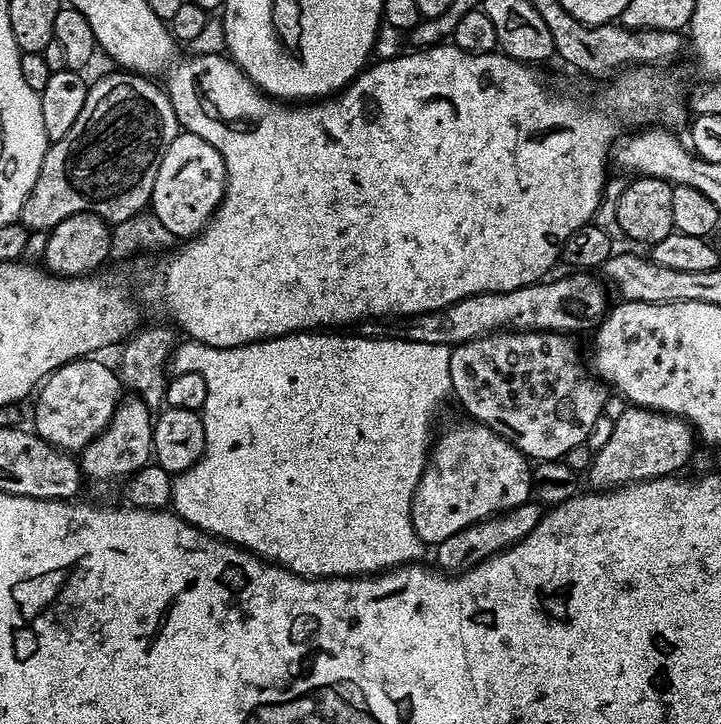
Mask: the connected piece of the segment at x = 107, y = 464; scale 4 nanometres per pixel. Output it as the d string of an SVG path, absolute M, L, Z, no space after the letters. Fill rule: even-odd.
M128 394L121 399L114 410L112 421L108 427L98 433L94 439L79 453L78 463L80 471L96 484L108 484L111 480L123 481L142 466L146 466L152 459L152 421L153 413L135 394Z

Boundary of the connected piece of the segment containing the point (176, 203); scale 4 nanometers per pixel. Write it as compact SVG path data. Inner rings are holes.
M181 131L174 138L174 142L170 142L162 158L162 166L158 166L150 211L156 215L158 222L162 222L162 226L166 226L166 230L170 230L174 238L194 237L204 231L216 212L224 196L227 177L222 154L218 154L218 150L210 146L210 142L198 138L198 134L193 132Z

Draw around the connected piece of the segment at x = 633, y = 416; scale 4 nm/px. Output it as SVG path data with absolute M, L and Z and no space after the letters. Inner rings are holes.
M625 407L625 412L612 424L601 448L595 449L586 477L593 489L607 490L639 480L653 480L659 476L679 473L688 464L698 437L688 421L681 416L668 416L649 408Z

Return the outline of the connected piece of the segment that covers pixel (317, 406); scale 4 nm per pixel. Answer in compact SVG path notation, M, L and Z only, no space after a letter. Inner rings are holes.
M324 330L289 332L287 336L275 336L272 340L257 340L254 344L243 344L237 348L215 348L214 346L206 346L205 344L199 344L196 340L189 339L177 343L175 350L172 351L171 367L176 370L202 370L206 378L206 402L202 409L206 446L204 447L202 458L198 458L198 462L194 462L194 466L190 466L190 470L175 473L172 481L172 503L170 508L177 516L181 516L187 524L201 528L203 532L208 532L211 536L218 536L221 540L228 541L229 544L236 544L240 548L251 552L252 555L260 557L261 560L275 562L281 568L290 570L299 576L323 578L326 576L367 576L378 572L387 572L389 568L398 568L401 564L411 564L421 559L420 551L422 551L422 545L418 534L414 530L414 522L412 521L412 499L414 498L414 490L424 473L424 468L428 464L430 455L430 439L428 440L428 435L432 432L432 423L436 420L436 411L439 410L440 403L447 396L451 397L453 395L452 383L450 382L450 354L452 353L452 348L446 344L410 342L409 340L361 336L359 334L353 334L353 336L328 335L332 334Z

